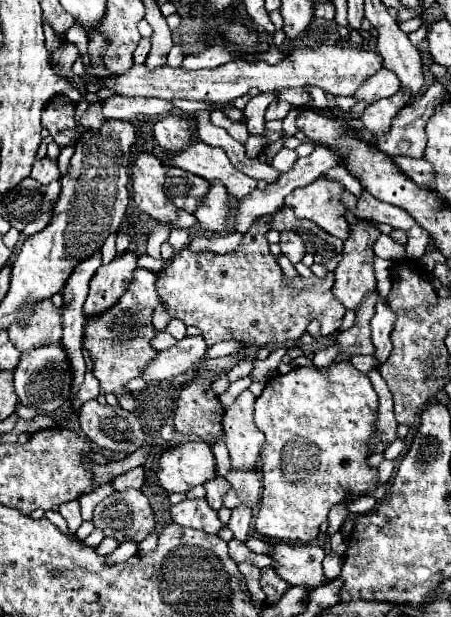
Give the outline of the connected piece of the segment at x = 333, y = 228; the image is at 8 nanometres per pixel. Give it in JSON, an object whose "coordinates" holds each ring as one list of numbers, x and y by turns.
{"coordinates":[[317,178,305,188,293,190,285,198,285,204,293,208,299,220,311,220,327,234,347,240,347,220,343,218,345,206,339,202,339,196,345,188,337,182]]}

